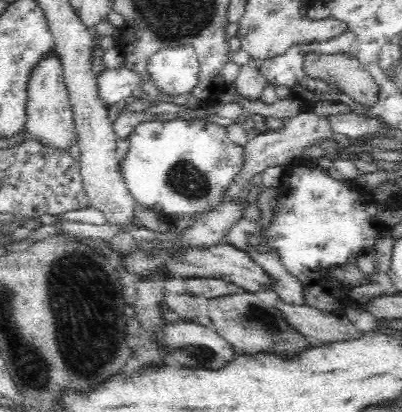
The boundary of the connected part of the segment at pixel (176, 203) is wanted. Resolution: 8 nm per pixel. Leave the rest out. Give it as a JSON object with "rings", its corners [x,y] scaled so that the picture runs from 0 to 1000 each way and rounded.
{"rings":[[[418,291],[418,296],[351,296],[323,320],[318,330],[318,367],[308,379],[303,393],[296,393],[301,410],[296,413],[326,476],[343,498],[373,505],[398,524],[423,524],[450,519],[483,519],[517,515],[527,505],[537,505],[557,476],[560,456],[570,449],[570,442],[582,432],[582,425],[597,413],[602,403],[602,367],[604,357],[587,354],[572,335],[567,335],[565,311],[547,306],[537,296],[502,296],[502,291]]]}

